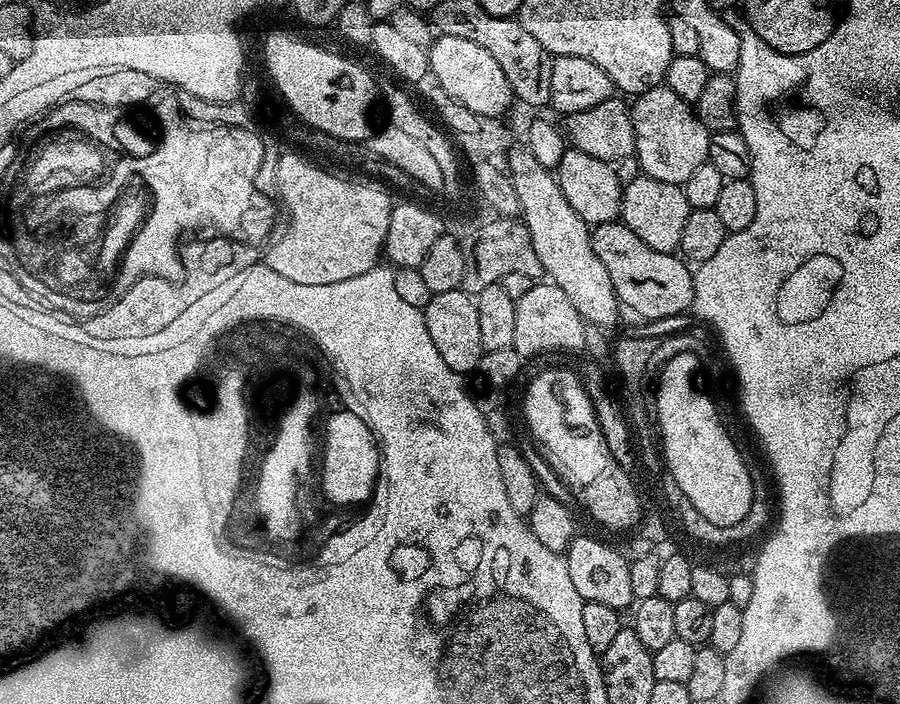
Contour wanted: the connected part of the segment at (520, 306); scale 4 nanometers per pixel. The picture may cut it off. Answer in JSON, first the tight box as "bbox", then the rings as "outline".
{"bbox":[512,282,586,358],"outline":[[[536,282],[516,301],[512,347],[521,358],[539,352],[580,352],[583,349],[583,326],[586,322],[574,309],[570,298],[556,284]]]}

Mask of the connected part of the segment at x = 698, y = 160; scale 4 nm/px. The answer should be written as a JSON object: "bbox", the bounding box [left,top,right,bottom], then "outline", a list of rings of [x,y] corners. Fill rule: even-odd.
{"bbox":[630,86,708,186],"outline":[[[661,86],[639,93],[631,101],[630,111],[636,143],[634,160],[640,163],[643,175],[683,186],[698,166],[708,163],[708,128],[702,126],[695,107],[678,98],[674,90]]]}

